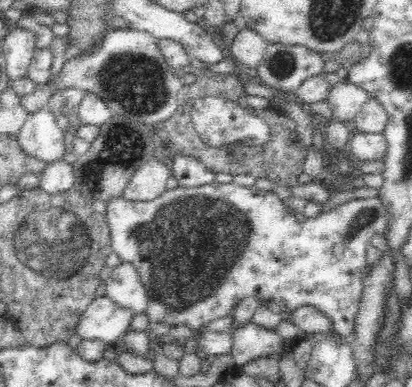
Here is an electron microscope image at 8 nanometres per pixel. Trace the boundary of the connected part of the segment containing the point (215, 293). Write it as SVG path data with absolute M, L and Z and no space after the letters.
M231 181L229 183L209 182L202 186L178 186L174 189L166 189L160 196L154 200L133 201L124 200L120 196L108 198L105 202L106 223L111 234L111 247L113 252L119 256L119 260L133 264L138 271L141 284L146 289L148 304L146 315L150 322L164 323L173 327L175 325L185 325L191 330L198 330L210 322L221 319L229 314L245 297L254 296L259 305L266 305L268 302L275 302L284 309L285 315L292 313L295 308L306 305L315 307L322 312L333 325L332 333L338 333L344 339L350 341L354 332L356 314L362 304L362 294L364 294L364 274L366 267L366 248L370 245L372 236L378 234L385 236L389 227L389 212L384 203L378 198L357 198L346 201L334 207L327 212L321 212L316 218L296 221L294 213L289 208L288 202L280 199L272 191L263 191L256 188L256 185L250 187L239 186Z

